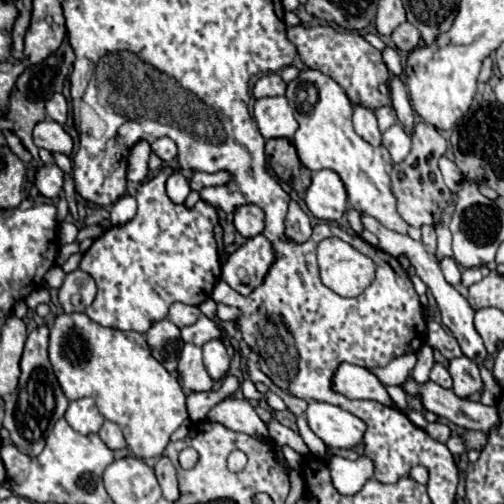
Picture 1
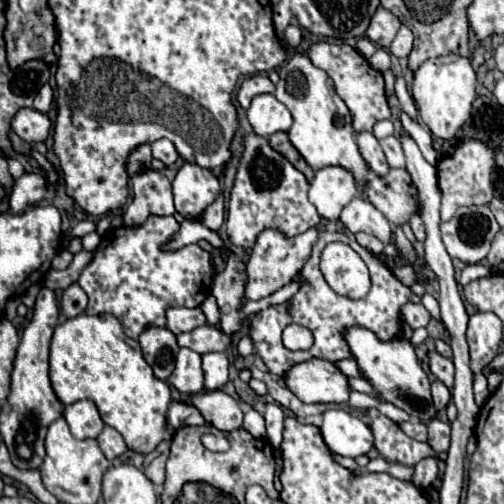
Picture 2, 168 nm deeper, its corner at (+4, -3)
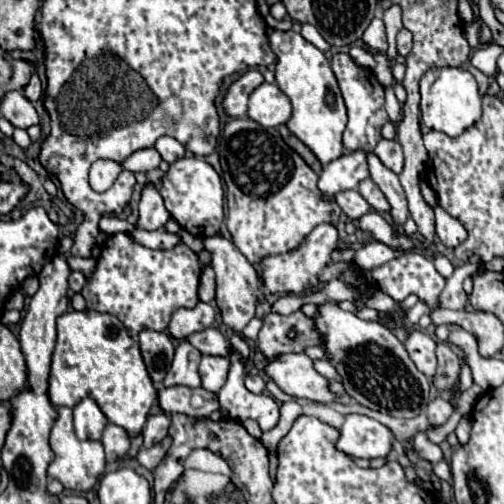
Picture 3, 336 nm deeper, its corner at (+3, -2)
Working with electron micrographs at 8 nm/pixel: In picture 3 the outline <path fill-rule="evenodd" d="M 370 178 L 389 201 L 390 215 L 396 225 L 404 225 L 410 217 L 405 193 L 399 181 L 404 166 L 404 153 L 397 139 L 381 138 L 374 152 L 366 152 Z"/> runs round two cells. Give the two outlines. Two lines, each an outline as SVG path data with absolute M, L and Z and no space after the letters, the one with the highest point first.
M381 138L374 149L375 155L390 171L401 174L404 166L404 153L397 139Z
M366 152L366 159L370 178L379 186L389 201L389 213L392 220L396 225L404 225L410 213L398 174L385 167L375 152Z

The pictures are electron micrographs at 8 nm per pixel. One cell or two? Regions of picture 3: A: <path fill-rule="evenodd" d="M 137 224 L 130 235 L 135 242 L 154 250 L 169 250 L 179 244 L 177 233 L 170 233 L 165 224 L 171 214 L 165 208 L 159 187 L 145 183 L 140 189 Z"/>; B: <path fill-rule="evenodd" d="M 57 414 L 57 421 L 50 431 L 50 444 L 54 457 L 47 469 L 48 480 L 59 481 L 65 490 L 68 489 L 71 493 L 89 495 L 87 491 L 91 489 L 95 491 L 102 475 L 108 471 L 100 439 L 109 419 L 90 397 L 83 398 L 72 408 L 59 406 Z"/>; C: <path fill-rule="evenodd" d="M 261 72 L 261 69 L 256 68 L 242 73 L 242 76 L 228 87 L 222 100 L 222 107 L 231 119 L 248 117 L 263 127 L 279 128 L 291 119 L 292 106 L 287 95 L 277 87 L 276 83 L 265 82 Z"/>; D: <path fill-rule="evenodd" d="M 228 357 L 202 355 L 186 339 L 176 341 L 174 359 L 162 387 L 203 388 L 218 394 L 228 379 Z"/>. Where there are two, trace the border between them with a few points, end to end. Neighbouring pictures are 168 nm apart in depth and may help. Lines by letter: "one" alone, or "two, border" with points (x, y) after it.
A: two, border (163, 226), (154, 230), (135, 228)
B: two, border (72, 408), (74, 433), (82, 439), (99, 440)
C: two, border (264, 82), (248, 97), (247, 116)
D: two, border (202, 355), (198, 365), (202, 387)

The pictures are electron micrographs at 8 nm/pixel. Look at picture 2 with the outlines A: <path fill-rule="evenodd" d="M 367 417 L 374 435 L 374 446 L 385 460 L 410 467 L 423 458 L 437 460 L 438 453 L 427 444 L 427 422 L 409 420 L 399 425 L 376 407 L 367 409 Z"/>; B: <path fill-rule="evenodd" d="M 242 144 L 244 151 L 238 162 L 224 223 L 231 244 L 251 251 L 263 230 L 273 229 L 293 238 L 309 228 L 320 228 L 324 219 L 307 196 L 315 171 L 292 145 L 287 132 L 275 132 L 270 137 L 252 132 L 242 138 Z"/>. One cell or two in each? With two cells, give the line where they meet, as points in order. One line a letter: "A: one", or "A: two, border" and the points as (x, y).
A: two, border (400, 425), (399, 427), (413, 439), (426, 442)
B: two, border (269, 137), (269, 143), (299, 169), (310, 183)

